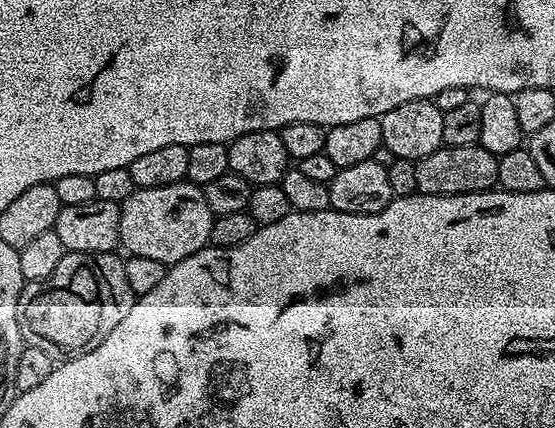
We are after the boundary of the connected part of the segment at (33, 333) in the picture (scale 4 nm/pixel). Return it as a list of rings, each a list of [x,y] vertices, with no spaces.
[[[118,252],[113,253],[69,253],[57,263],[57,271],[49,279],[26,282],[19,296],[19,326],[26,344],[45,351],[45,355],[54,357],[56,362],[72,361],[105,343],[109,331],[129,315],[137,294],[129,287],[125,279],[124,258]]]

